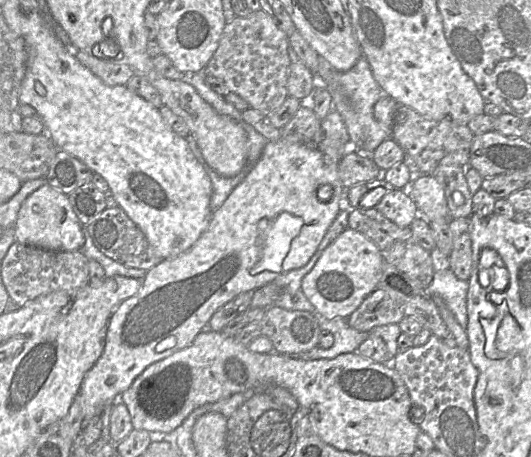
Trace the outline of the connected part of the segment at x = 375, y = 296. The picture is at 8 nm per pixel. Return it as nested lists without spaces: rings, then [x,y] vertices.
[[[376,288],[347,318],[347,322],[358,331],[368,332],[377,326],[398,324],[404,316],[388,293]]]

